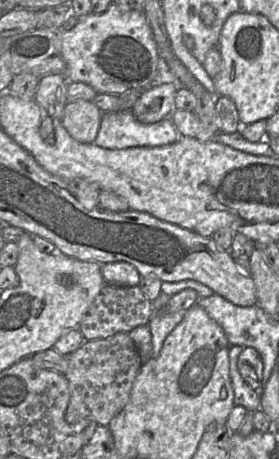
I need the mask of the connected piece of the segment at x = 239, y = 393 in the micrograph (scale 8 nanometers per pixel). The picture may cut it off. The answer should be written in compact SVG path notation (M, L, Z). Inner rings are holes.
M232 345L229 348L229 373L234 391L234 405L243 406L247 411L260 409L261 397L243 380L237 366L238 356L245 347Z

